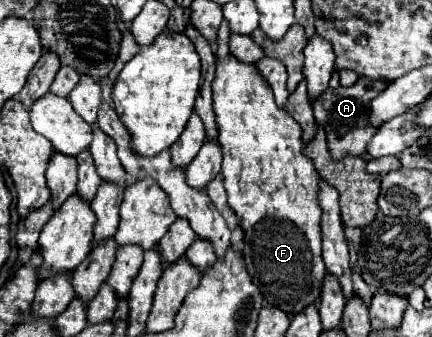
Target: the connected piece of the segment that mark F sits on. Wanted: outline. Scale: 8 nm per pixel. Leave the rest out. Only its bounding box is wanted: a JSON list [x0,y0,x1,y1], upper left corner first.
[212,22,354,314]

